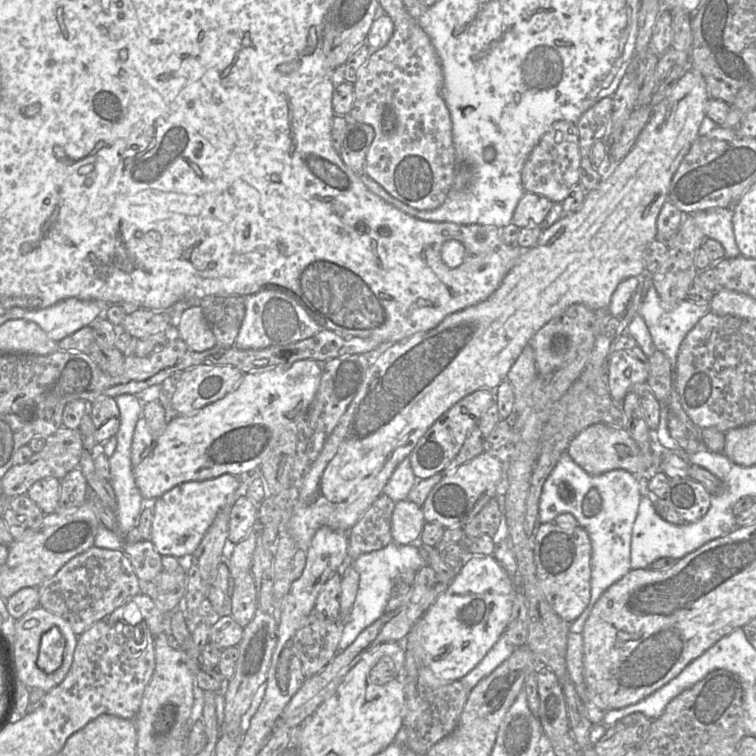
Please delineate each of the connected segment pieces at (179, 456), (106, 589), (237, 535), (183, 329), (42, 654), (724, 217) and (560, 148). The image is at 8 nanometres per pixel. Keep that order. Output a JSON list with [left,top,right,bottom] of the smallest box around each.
[[131,359,322,499],[39,546,140,636],[228,495,258,544],[173,304,216,352],[38,626,66,673],[692,208,740,258],[521,121,580,203]]

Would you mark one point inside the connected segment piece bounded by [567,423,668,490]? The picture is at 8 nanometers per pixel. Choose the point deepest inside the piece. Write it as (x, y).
(599, 448)

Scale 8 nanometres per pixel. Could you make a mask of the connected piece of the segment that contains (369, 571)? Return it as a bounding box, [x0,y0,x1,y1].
[338,541,427,652]

